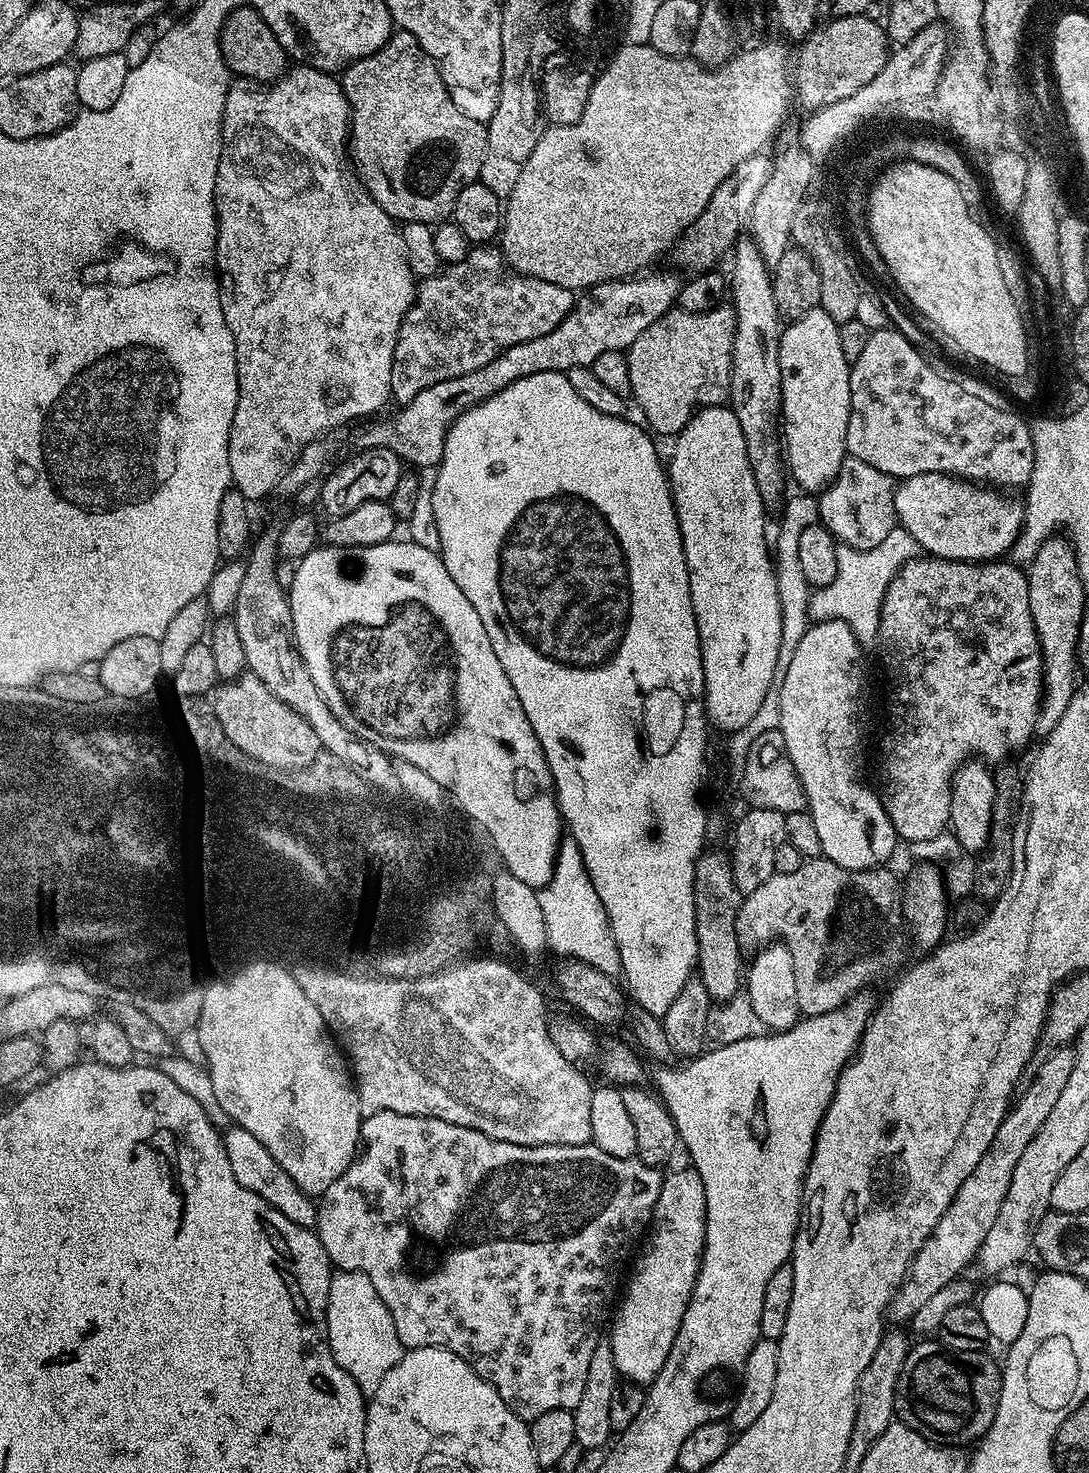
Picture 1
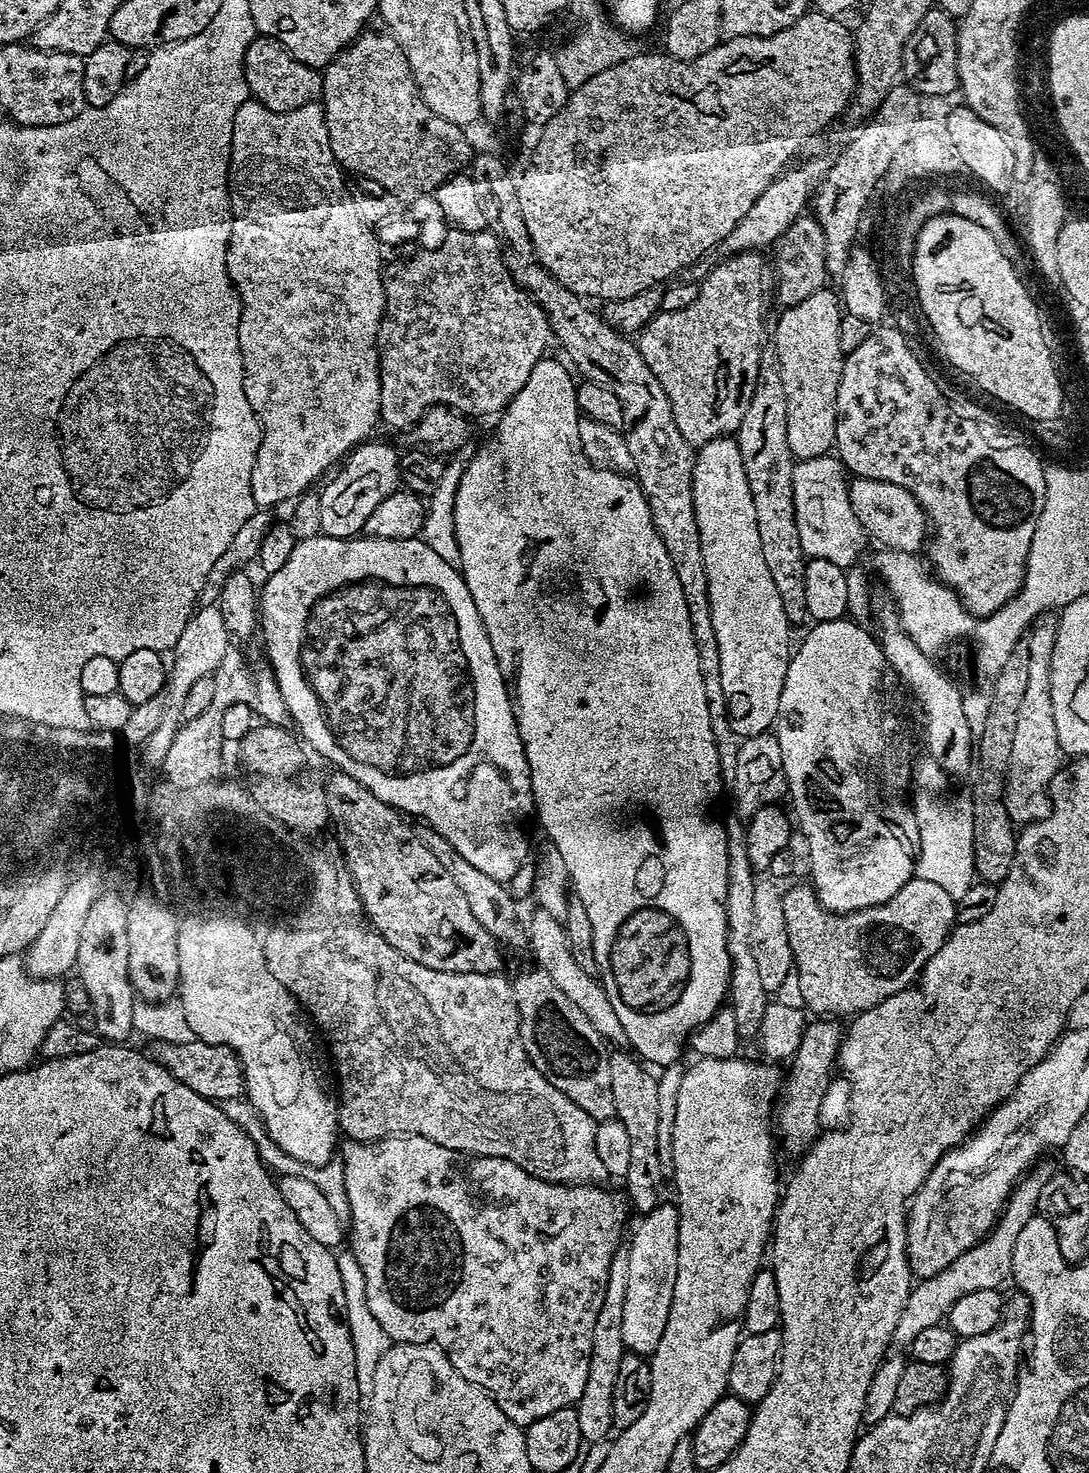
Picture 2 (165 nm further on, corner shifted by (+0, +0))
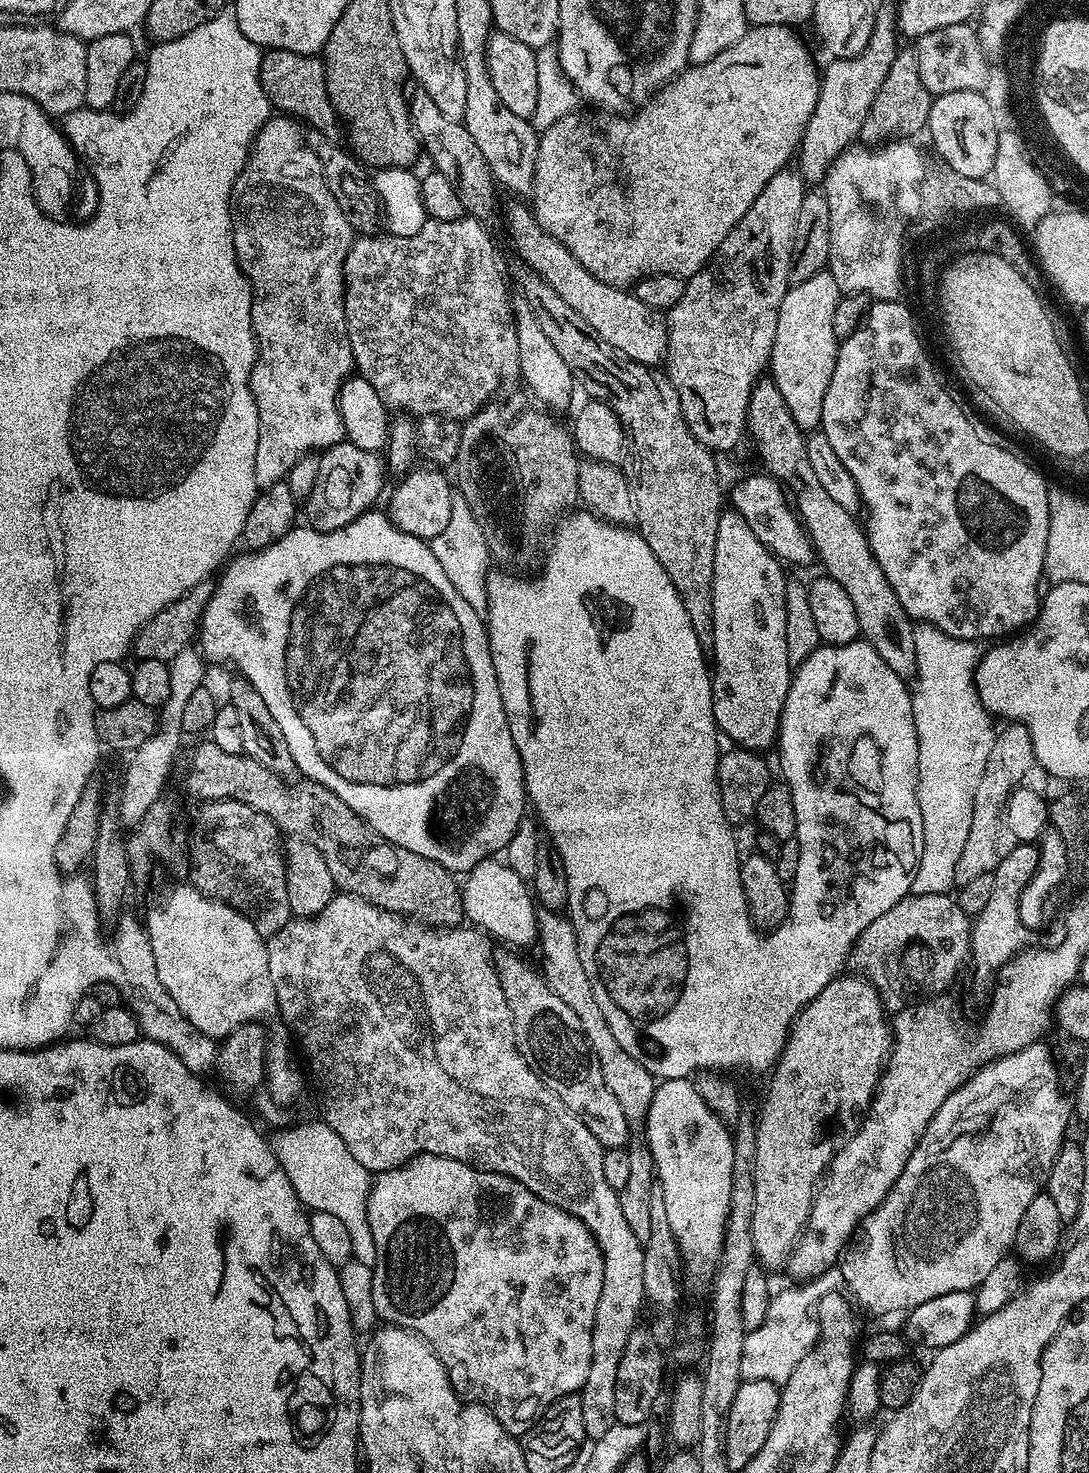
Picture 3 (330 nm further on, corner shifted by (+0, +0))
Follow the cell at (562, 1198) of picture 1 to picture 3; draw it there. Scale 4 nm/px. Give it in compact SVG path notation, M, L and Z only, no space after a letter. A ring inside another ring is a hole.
M413 1156L401 1168L391 1168L379 1173L371 1181L368 1216L374 1246L377 1247L376 1264L372 1266L377 1317L385 1325L407 1328L409 1332L421 1336L444 1363L448 1381L452 1383L457 1396L474 1404L483 1404L500 1419L505 1428L516 1430L519 1424L531 1425L540 1413L558 1402L558 1398L579 1393L580 1387L586 1382L586 1374L590 1374L594 1314L598 1310L598 1298L602 1294L604 1265L598 1242L583 1222L570 1215L565 1208L538 1198L514 1178L504 1176L501 1172L486 1172L483 1168L445 1156Z

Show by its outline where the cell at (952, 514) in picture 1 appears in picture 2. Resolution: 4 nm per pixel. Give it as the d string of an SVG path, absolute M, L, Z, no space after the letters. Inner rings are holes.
M856 478L849 483L848 497L854 514L860 518L860 524L863 525L865 533L871 539L873 536L880 546L894 552L916 554L921 551L925 543L924 531L927 528L929 531L930 521L924 507L914 498L914 494L910 494L902 486L894 486L881 480Z

